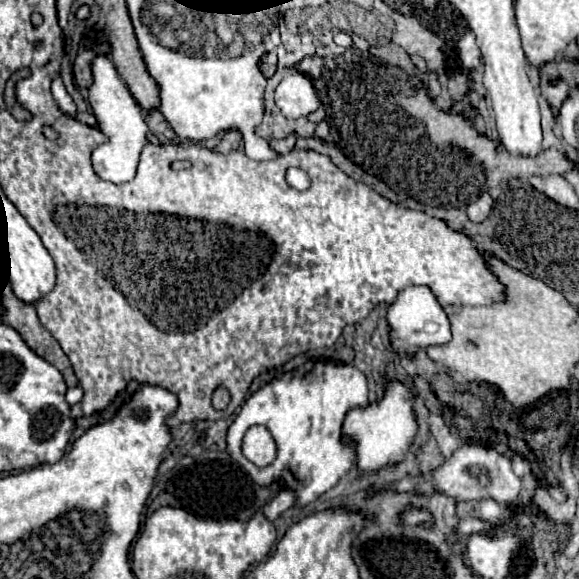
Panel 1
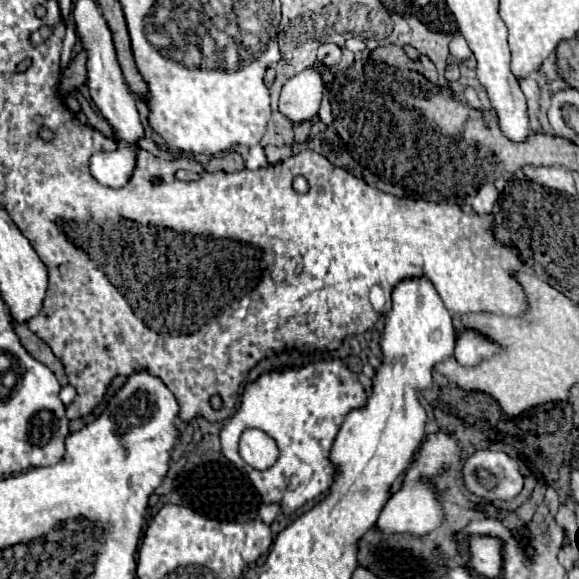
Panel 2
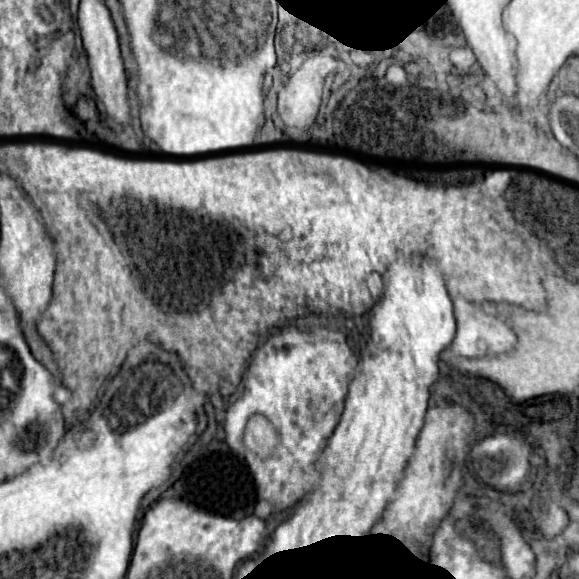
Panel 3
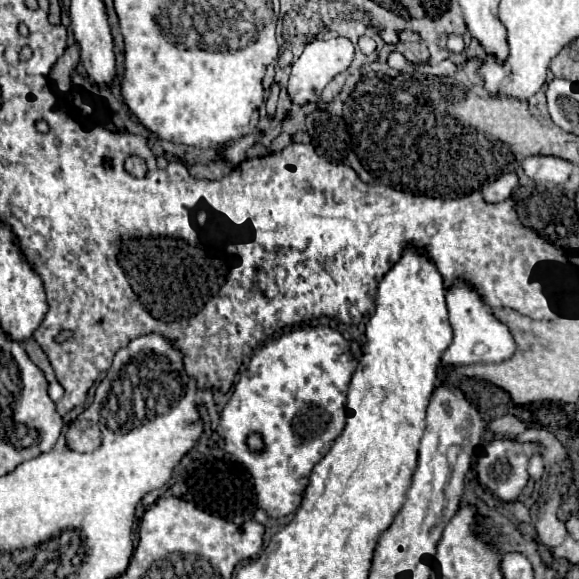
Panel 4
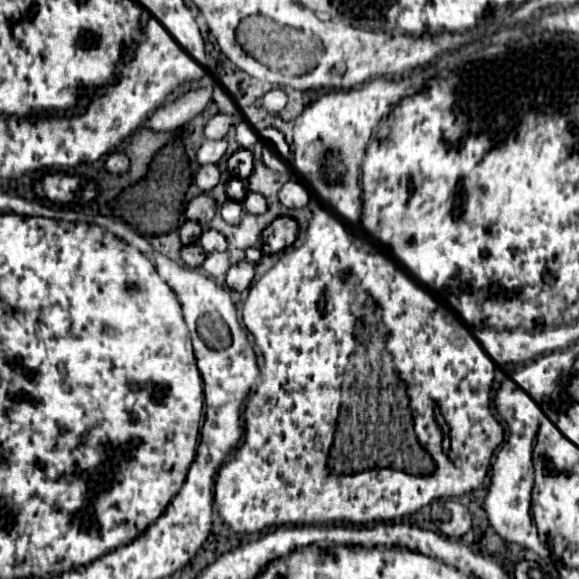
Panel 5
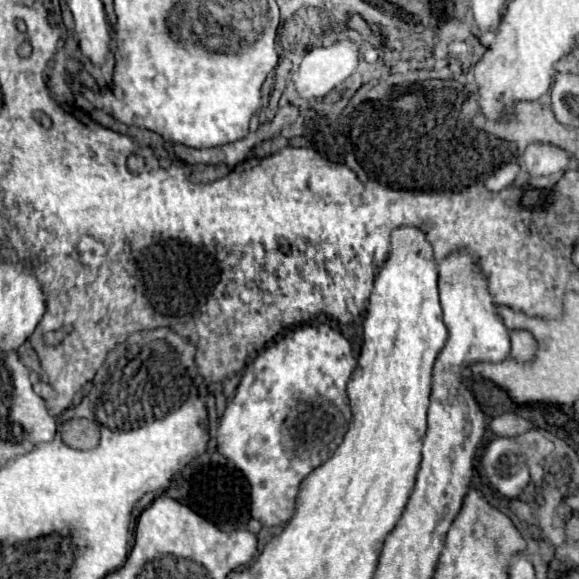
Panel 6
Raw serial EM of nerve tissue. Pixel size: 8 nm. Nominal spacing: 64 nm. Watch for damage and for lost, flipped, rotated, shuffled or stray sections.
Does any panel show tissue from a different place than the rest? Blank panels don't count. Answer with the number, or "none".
5

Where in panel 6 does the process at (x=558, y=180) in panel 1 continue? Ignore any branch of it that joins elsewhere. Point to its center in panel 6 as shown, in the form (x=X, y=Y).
(x=544, y=159)

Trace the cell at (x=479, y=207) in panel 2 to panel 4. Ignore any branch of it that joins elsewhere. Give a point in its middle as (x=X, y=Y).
(x=498, y=192)

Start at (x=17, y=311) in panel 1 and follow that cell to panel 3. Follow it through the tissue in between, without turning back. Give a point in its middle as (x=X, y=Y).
(x=38, y=346)

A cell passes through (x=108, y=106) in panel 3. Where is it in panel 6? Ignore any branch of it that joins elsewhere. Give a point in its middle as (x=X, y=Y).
(x=87, y=8)

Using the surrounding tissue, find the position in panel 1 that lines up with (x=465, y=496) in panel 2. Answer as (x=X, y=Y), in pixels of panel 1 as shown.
(x=467, y=496)

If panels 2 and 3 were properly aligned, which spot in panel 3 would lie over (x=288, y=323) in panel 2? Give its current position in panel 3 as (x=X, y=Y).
(x=290, y=302)

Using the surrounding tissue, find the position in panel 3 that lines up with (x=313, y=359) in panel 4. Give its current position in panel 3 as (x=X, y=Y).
(x=316, y=347)

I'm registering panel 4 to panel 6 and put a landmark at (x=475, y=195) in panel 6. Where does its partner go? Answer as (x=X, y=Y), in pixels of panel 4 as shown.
(x=480, y=199)

